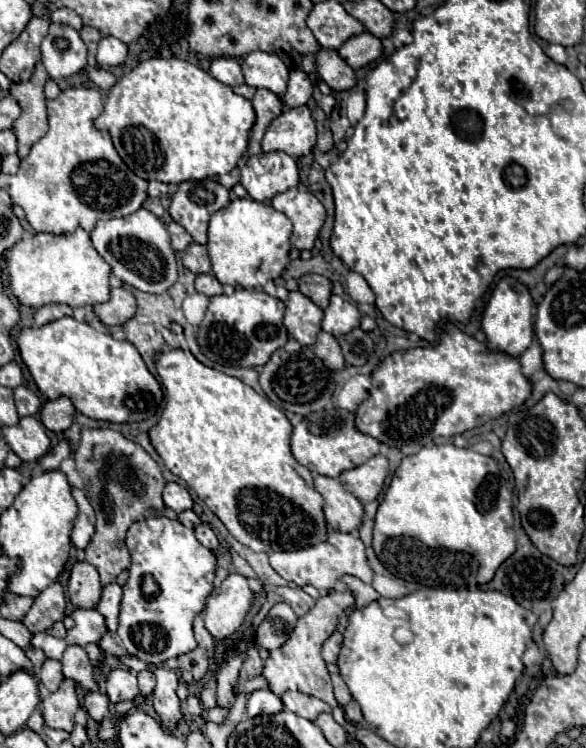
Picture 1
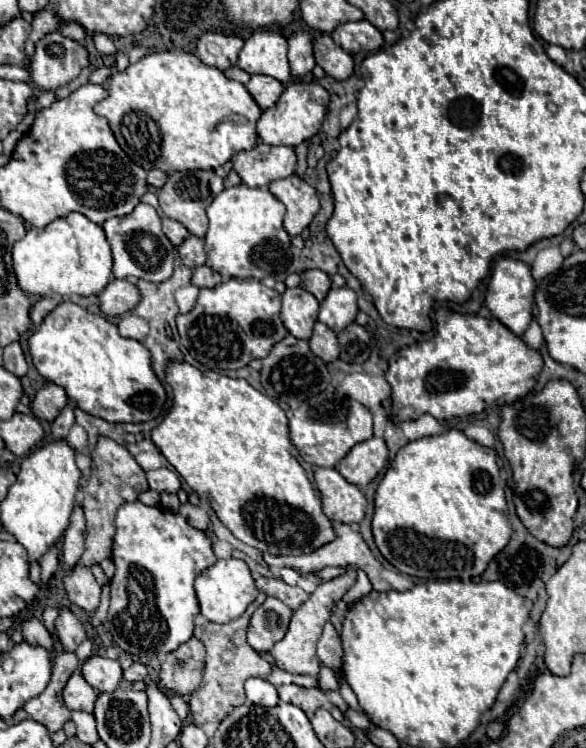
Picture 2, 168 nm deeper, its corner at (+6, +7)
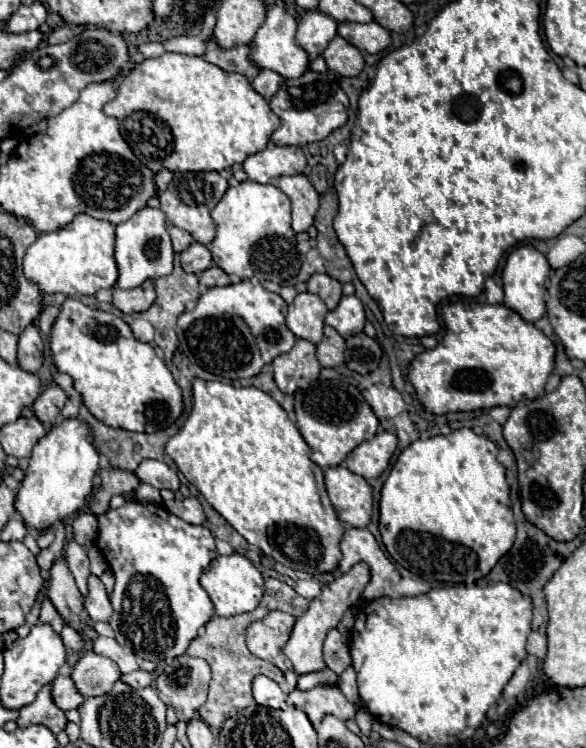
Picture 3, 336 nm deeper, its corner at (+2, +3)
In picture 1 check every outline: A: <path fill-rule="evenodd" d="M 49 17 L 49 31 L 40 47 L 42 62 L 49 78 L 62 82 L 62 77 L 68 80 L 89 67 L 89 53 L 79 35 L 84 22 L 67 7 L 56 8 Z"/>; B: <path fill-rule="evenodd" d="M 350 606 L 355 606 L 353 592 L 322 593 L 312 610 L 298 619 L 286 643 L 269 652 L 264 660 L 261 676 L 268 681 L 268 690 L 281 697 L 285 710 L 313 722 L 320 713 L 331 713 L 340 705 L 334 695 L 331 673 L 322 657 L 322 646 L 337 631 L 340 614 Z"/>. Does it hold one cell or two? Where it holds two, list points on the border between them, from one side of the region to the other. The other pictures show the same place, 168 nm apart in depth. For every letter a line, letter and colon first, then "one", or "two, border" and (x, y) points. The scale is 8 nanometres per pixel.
A: two, border (50, 21), (71, 25), (78, 32)
B: two, border (279, 695), (285, 690), (299, 690), (316, 696), (332, 708)

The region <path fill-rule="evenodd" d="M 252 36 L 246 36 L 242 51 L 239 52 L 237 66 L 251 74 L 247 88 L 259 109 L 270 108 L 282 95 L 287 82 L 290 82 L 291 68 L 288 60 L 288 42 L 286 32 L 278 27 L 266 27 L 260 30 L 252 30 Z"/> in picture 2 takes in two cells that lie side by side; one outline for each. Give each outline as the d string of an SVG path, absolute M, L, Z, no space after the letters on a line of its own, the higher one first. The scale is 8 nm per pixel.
M278 27L252 30L246 36L237 66L248 74L266 74L280 80L282 85L290 82L291 68L288 60L286 32Z
M266 74L251 75L250 81L245 85L260 110L273 106L282 95L284 87L285 85L282 85L280 80Z

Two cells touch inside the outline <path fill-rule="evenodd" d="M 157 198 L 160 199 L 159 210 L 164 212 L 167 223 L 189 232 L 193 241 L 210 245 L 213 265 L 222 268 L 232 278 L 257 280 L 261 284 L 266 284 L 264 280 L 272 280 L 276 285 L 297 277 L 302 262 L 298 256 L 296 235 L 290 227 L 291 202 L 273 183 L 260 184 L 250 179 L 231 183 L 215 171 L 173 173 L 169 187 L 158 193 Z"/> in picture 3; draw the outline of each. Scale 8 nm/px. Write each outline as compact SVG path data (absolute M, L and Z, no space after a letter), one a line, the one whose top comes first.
M215 171L173 173L169 187L157 194L160 199L159 210L164 212L169 225L186 230L193 236L193 241L210 245L216 236L211 211L222 199L230 184L221 173Z
M250 179L242 183L231 183L211 211L212 221L216 226L216 236L210 244L213 265L222 268L223 272L234 279L257 280L261 284L266 284L264 280L272 280L272 284L276 285L278 282L288 282L296 278L302 262L298 256L296 235L290 227L290 203L288 196L273 183L260 184Z

